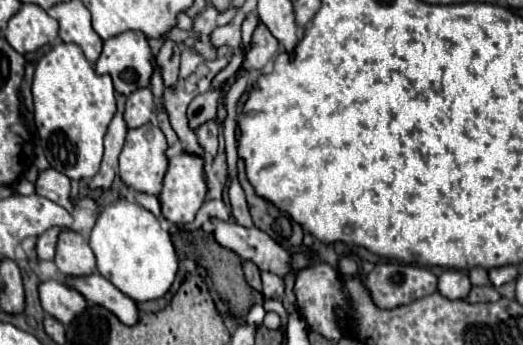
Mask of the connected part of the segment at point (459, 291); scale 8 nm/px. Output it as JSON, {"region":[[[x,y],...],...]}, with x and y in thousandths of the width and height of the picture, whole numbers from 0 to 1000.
{"region":[[[851,783],[843,800],[839,800],[839,823],[836,823],[836,841],[859,864],[859,870],[878,870],[878,864],[889,864],[893,846],[901,835],[901,817],[897,817],[897,800],[893,788],[881,788],[881,783]]]}

